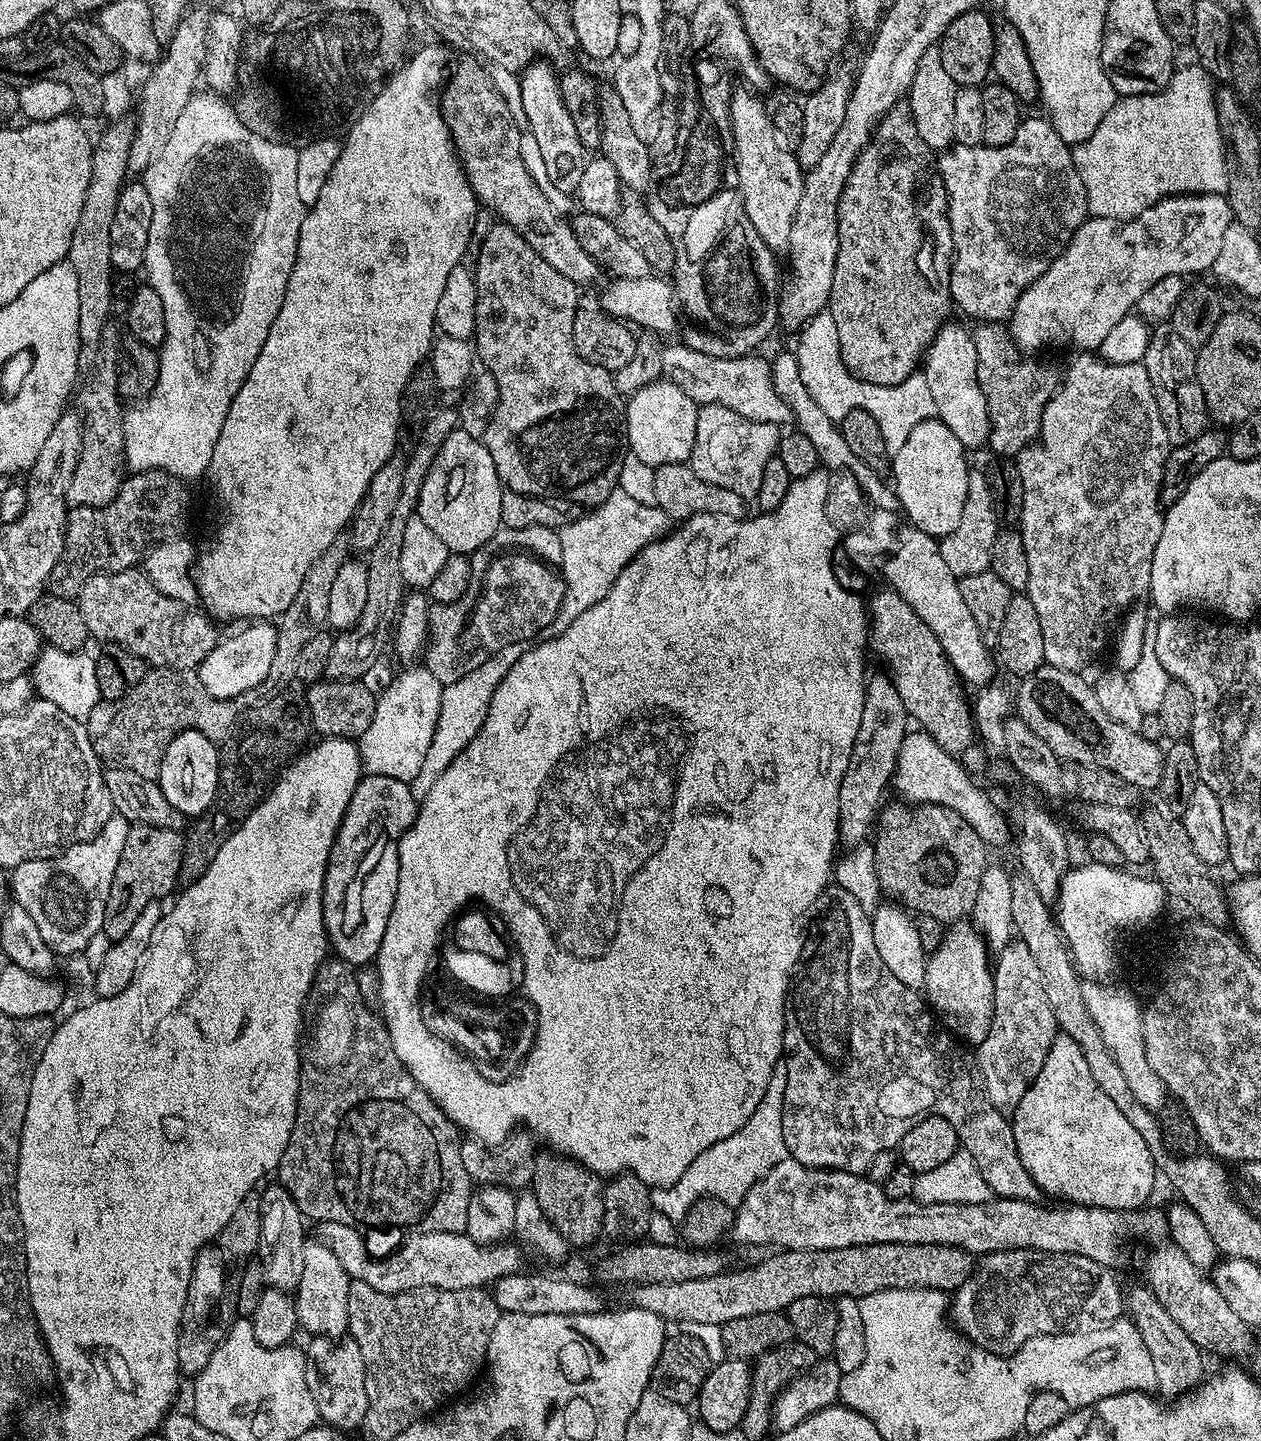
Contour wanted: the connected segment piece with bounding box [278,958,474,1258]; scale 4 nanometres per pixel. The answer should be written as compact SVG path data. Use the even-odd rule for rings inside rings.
M339 958L325 960L316 972L312 988L308 992L306 1035L300 1046L300 1089L296 1103L294 1130L280 1159L278 1183L291 1194L294 1202L298 1202L298 1210L309 1221L342 1222L360 1232L370 1255L383 1258L396 1251L407 1237L417 1232L467 1233L466 1218L474 1191L474 1177L466 1174L466 1166L462 1166L460 1153L462 1136L456 1123L449 1116L445 1116L444 1111L434 1102L434 1098L430 1098L430 1094L426 1094L426 1090L408 1073L398 1054L394 1054L394 1046L390 1042L390 1034L383 1019L377 1013L375 1016L368 1008L371 1008L369 1001L364 999L353 965Z

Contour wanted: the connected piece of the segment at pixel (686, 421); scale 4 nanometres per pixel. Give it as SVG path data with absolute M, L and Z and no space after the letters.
M667 378L642 386L626 400L626 444L631 455L651 468L663 464L686 464L692 459L694 434L700 408L680 387Z

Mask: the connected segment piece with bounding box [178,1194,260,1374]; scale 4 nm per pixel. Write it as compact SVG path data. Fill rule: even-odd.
M250 1194L242 1198L238 1210L234 1210L230 1222L216 1235L204 1251L192 1271L192 1286L188 1289L186 1306L180 1319L178 1334L178 1366L181 1373L201 1372L210 1362L210 1354L226 1338L232 1321L237 1319L236 1295L246 1266L257 1255L260 1247L260 1198Z

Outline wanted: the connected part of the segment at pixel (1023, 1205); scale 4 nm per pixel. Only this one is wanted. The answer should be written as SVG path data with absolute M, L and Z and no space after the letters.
M787 1158L778 1162L765 1176L758 1180L752 1189L742 1198L739 1205L734 1208L732 1226L730 1229L731 1239L736 1239L740 1244L773 1244L773 1249L783 1250L835 1250L839 1247L852 1247L859 1244L868 1243L937 1243L943 1246L960 1247L966 1252L972 1253L976 1258L986 1256L990 1252L1005 1252L1015 1248L1029 1248L1039 1252L1053 1252L1054 1254L1074 1254L1082 1258L1090 1258L1099 1264L1116 1266L1120 1260L1120 1251L1124 1248L1127 1240L1140 1240L1145 1236L1152 1242L1160 1242L1168 1236L1168 1217L1163 1211L1160 1212L1153 1206L1145 1207L1143 1210L1133 1210L1130 1212L1119 1212L1109 1208L1087 1208L1081 1204L1071 1206L1056 1206L1060 1208L1043 1208L1043 1203L1033 1202L1031 1200L1006 1200L1003 1198L993 1198L982 1202L981 1204L924 1204L915 1198L906 1200L892 1200L885 1194L881 1185L875 1184L868 1179L867 1175L854 1172L833 1172L830 1168L811 1168L802 1166L802 1162Z

